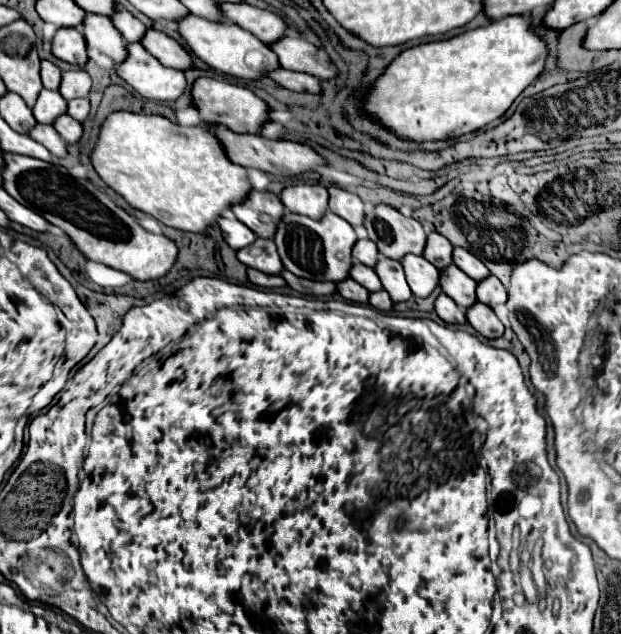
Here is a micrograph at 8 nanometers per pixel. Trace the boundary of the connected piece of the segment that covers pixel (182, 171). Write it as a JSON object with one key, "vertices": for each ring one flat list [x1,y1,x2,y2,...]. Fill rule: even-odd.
{"vertices":[[113,112,103,122,99,144,91,154,91,162,97,174,133,208,153,214,163,224,187,232,205,232,209,226,215,226,223,210,233,204,245,202,251,192,246,168,233,164,227,158,221,140,211,130,207,130,205,126,179,126,169,118,157,114,145,116,133,112]]}

